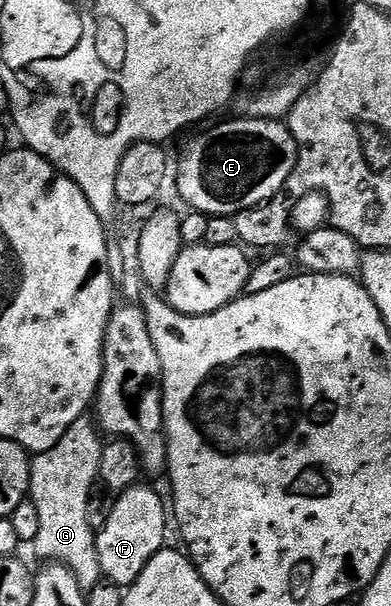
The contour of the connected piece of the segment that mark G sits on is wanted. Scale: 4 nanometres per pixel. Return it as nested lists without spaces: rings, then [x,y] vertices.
[[[91,417],[79,418],[70,424],[66,436],[62,436],[54,448],[35,455],[30,462],[30,499],[38,514],[38,534],[34,543],[36,554],[40,558],[49,558],[49,563],[65,566],[82,588],[99,586],[102,582],[96,530],[88,519],[88,497],[92,494],[92,485],[97,485],[100,457],[104,451],[100,438],[101,431]]]

